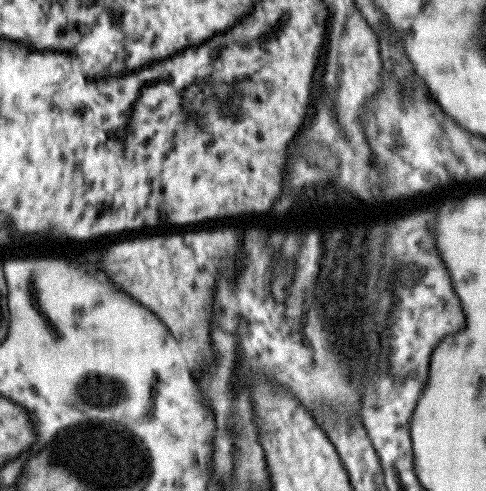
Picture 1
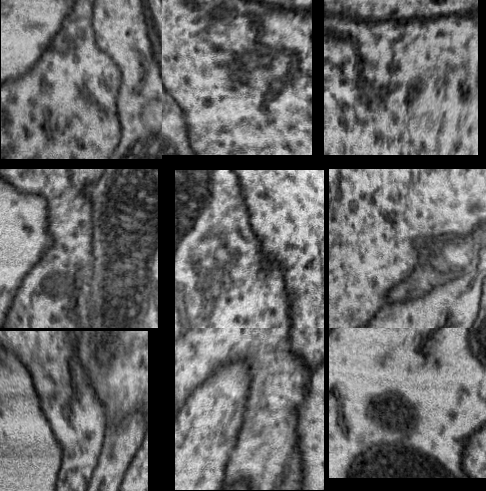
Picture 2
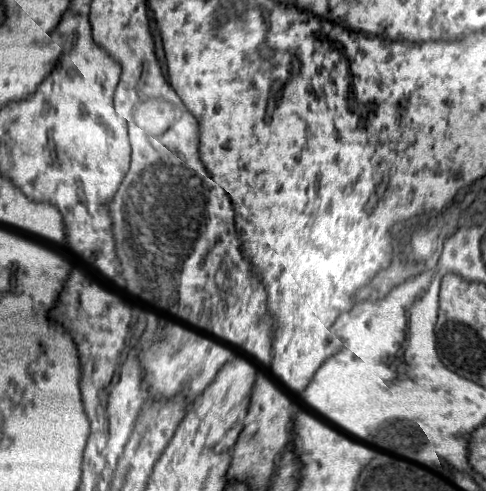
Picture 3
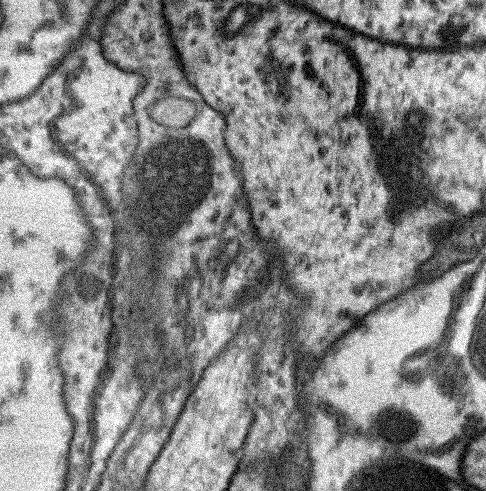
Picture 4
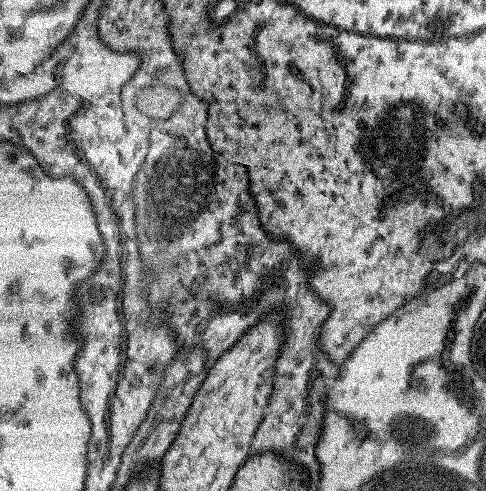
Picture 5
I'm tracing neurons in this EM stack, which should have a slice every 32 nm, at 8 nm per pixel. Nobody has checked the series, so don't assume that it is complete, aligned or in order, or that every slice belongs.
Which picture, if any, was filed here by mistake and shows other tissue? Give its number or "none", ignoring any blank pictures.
none

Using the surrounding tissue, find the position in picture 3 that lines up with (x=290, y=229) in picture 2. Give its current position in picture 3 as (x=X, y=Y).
(x=268, y=255)

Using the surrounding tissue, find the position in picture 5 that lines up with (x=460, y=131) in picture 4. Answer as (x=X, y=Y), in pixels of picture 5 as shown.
(x=454, y=123)

